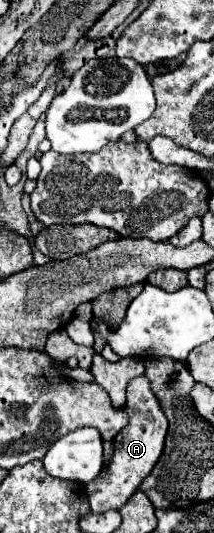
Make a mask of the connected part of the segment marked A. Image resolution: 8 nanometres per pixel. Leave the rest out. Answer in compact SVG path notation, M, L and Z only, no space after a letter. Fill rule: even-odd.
M139 376L129 382L127 386L127 412L129 412L129 426L125 426L113 440L113 458L107 468L99 472L95 480L91 480L87 488L91 512L101 514L107 510L121 510L127 500L139 490L143 478L151 474L153 466L157 464L167 436L167 418L149 388L145 376Z

